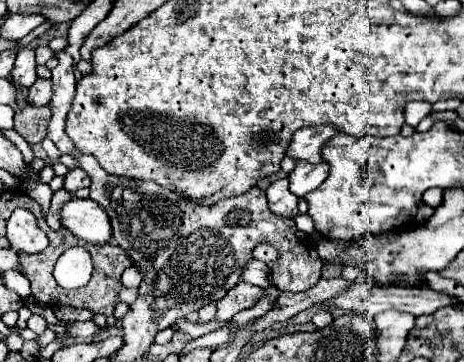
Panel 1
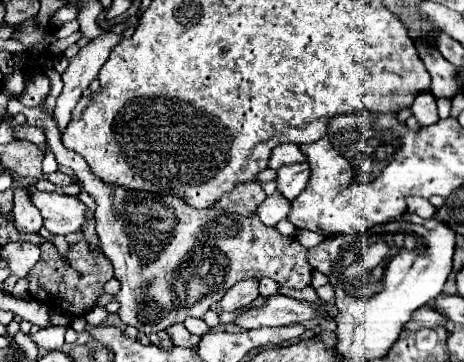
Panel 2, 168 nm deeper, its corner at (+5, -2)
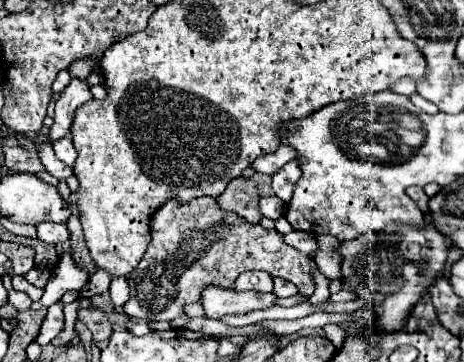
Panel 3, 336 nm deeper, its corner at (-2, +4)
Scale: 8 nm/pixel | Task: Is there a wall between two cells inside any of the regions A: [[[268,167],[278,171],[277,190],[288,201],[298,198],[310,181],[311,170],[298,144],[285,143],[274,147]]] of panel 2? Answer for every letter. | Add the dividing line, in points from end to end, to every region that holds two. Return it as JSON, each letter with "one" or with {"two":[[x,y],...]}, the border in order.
{"A":{"two":[[306,161],[288,163],[277,170]]}}

